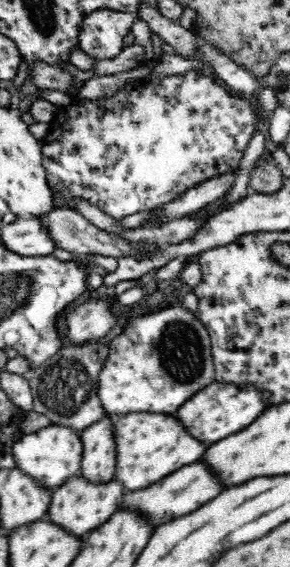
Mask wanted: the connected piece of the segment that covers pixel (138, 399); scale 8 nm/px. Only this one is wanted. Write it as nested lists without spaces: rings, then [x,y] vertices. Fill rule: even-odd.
[[[175,303],[156,308],[149,313],[132,317],[122,324],[123,332],[114,337],[109,346],[104,367],[101,369],[97,394],[108,413],[174,413],[194,393],[215,382],[216,368],[211,354],[211,340],[206,326],[182,305]]]

